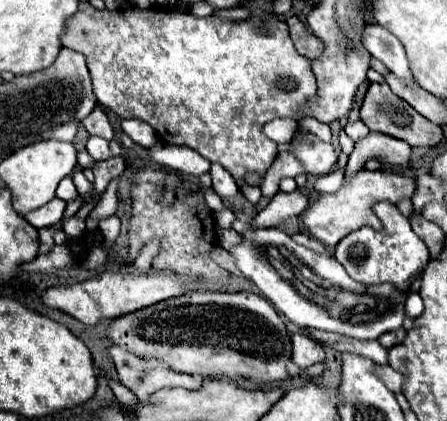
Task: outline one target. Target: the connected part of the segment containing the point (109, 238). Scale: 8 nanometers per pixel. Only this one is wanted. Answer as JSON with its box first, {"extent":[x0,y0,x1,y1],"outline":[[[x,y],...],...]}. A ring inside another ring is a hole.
{"extent":[99,216,119,248],"outline":[[[107,216],[107,218],[103,218],[103,220],[99,220],[99,230],[101,230],[101,234],[103,234],[103,238],[105,238],[105,248],[109,246],[109,244],[113,244],[115,242],[115,238],[119,236],[119,218],[117,216]]]}

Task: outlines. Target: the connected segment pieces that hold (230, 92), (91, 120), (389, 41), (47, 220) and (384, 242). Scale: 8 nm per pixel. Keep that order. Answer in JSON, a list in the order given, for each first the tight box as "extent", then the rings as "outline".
[{"extent":[61,2,317,182],"outline":[[[81,2],[65,26],[61,44],[85,56],[93,78],[93,92],[101,106],[121,118],[147,122],[163,142],[193,148],[209,162],[221,164],[237,182],[243,182],[245,172],[267,172],[277,158],[277,144],[263,136],[261,126],[273,118],[293,118],[305,100],[317,94],[311,60],[295,50],[287,24],[277,18],[231,22],[215,16],[199,18],[191,12],[173,12],[163,6],[159,10],[133,8],[129,12],[109,12]]]},{"extent":[83,106,113,140],"outline":[[[101,106],[93,108],[93,112],[83,120],[83,126],[93,136],[113,140],[113,126],[111,126],[111,122],[109,122],[109,118],[107,118],[107,114],[105,114],[105,110]]]},{"extent":[361,24,413,78],"outline":[[[365,24],[361,42],[363,42],[365,50],[373,58],[381,60],[393,74],[397,74],[399,78],[413,78],[409,60],[405,56],[401,42],[389,30],[381,28],[379,24]]]},{"extent":[25,198,65,228],"outline":[[[53,198],[51,202],[47,202],[45,206],[29,212],[25,216],[25,220],[35,226],[35,228],[49,228],[49,226],[55,226],[61,218],[63,218],[63,212],[65,212],[65,202],[61,198]]]},{"extent":[335,202,429,292],"outline":[[[379,202],[373,210],[383,222],[383,232],[375,232],[373,228],[361,228],[351,232],[337,244],[335,258],[345,266],[347,274],[361,284],[389,282],[395,288],[407,292],[413,280],[425,270],[429,262],[429,250],[425,242],[411,230],[409,220],[397,210],[395,204]]]}]

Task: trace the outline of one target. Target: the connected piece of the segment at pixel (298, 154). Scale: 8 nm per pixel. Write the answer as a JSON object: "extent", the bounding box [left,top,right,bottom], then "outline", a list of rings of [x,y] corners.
{"extent":[289,126,337,176],"outline":[[[297,126],[289,144],[291,144],[289,154],[293,154],[301,162],[301,166],[313,176],[323,176],[323,172],[319,172],[319,166],[321,170],[327,170],[337,164],[337,154],[333,146],[317,140],[317,136],[303,134],[301,126]]]}

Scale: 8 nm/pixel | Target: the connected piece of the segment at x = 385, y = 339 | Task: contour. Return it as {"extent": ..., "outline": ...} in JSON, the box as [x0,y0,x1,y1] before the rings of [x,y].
{"extent":[377,328,405,348],"outline":[[[397,328],[397,330],[391,330],[391,332],[385,332],[377,338],[379,344],[385,344],[385,348],[391,348],[395,344],[399,344],[401,340],[405,338],[405,328]]]}

